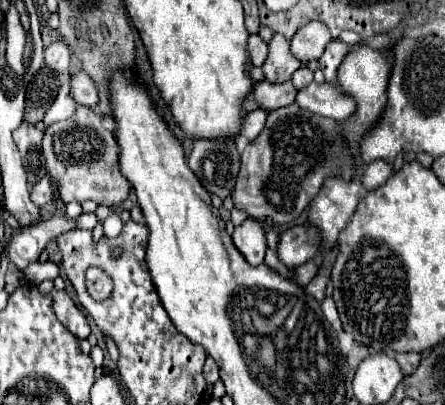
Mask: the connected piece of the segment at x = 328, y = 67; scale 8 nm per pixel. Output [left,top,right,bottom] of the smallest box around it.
[318,40,352,82]

